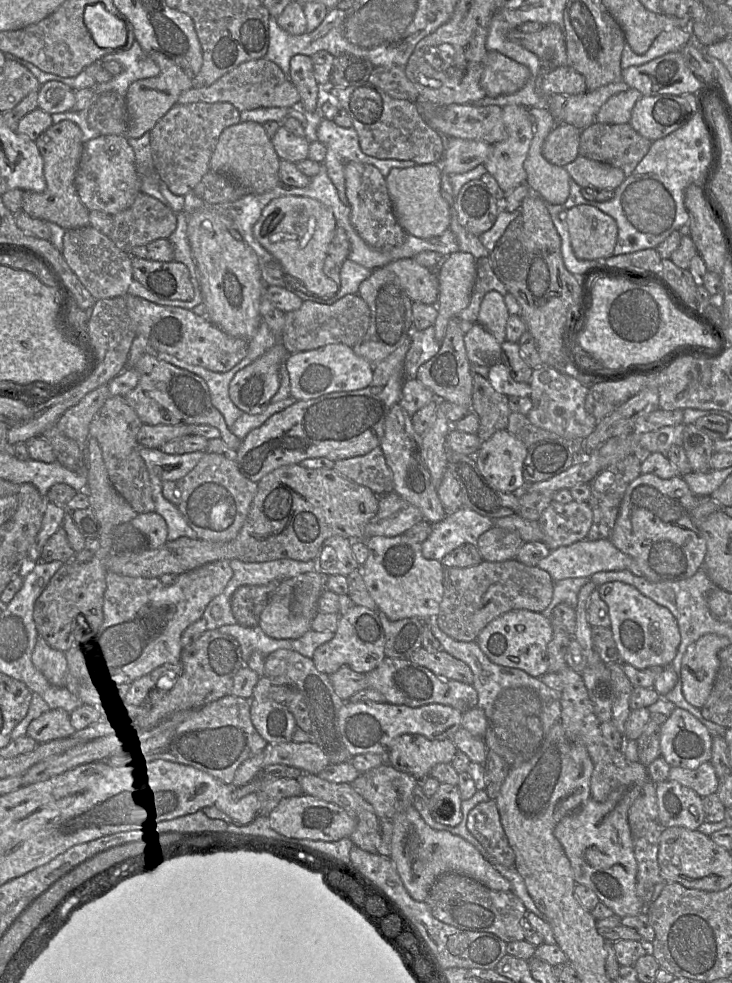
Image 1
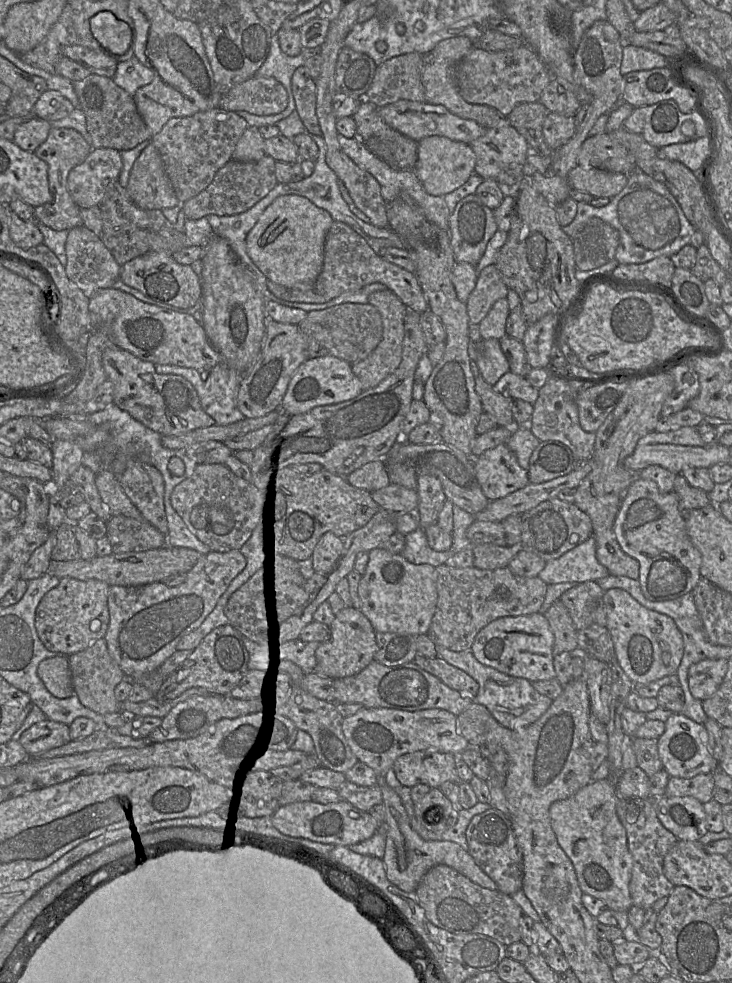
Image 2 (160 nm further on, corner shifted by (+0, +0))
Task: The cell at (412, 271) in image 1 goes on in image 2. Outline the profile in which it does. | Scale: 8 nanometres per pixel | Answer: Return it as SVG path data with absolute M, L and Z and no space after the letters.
M333 221L326 236L324 259L313 290L301 292L279 286L269 278L267 286L278 298L298 303L325 303L344 292L356 292L366 285L382 283L401 300L407 308L416 313L427 311L428 302L415 273L386 261L379 256L352 227L344 222Z

